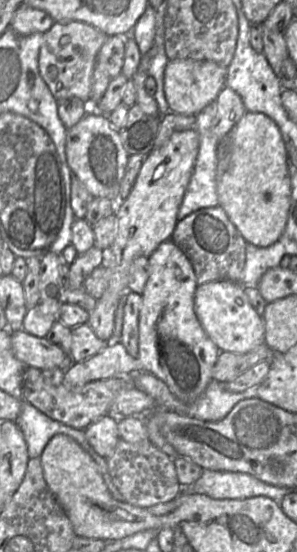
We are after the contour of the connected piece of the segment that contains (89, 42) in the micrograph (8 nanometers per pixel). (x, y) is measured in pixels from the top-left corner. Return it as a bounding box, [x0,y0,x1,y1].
[38,21,107,102]

